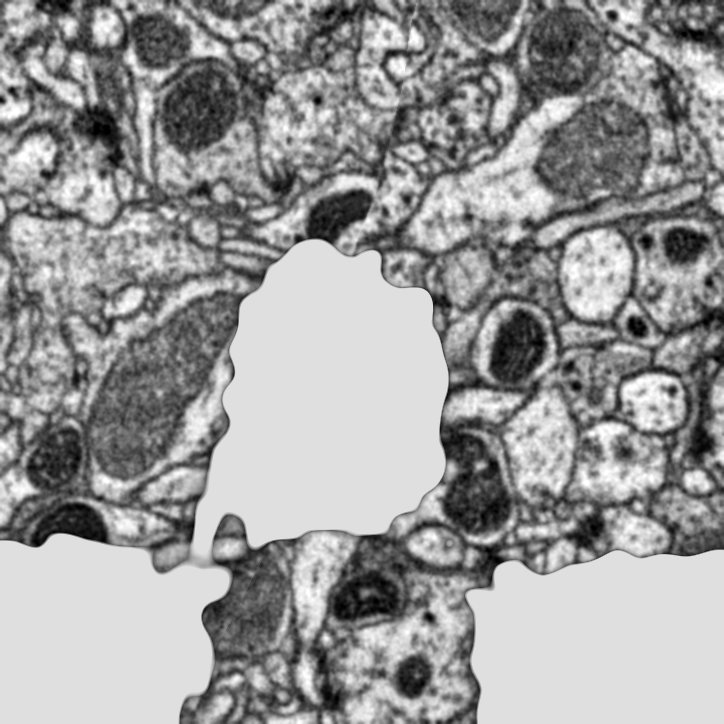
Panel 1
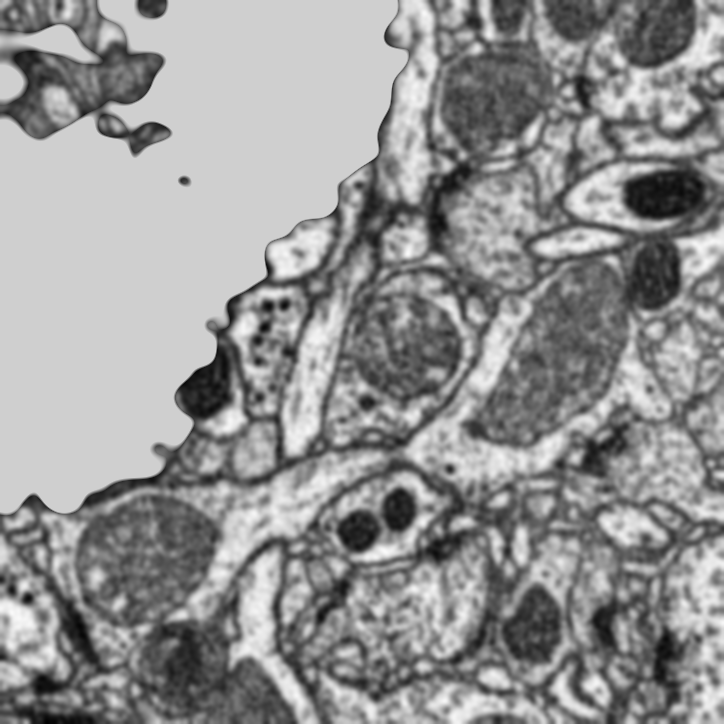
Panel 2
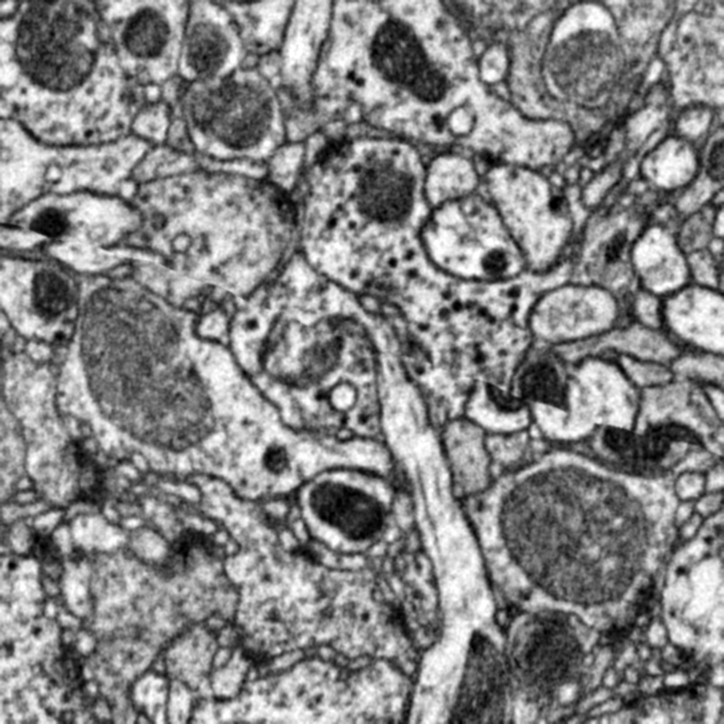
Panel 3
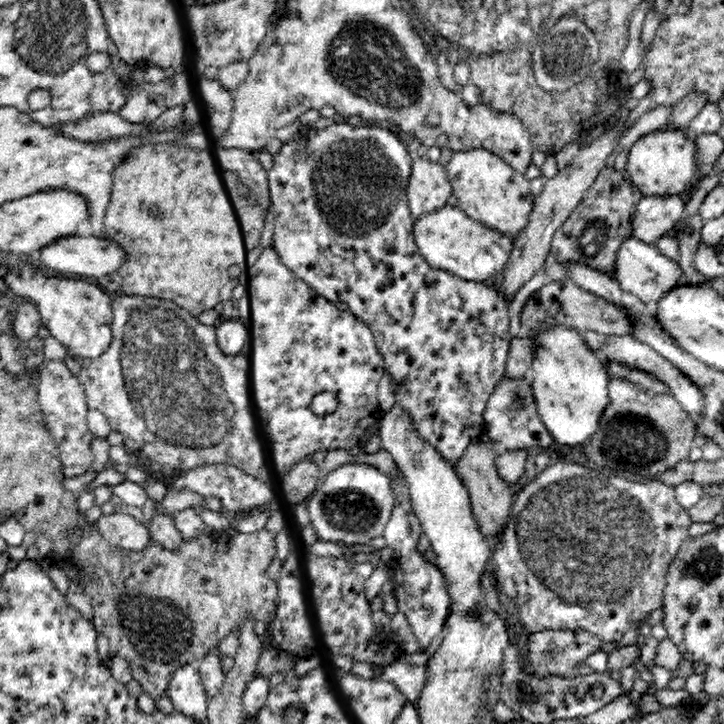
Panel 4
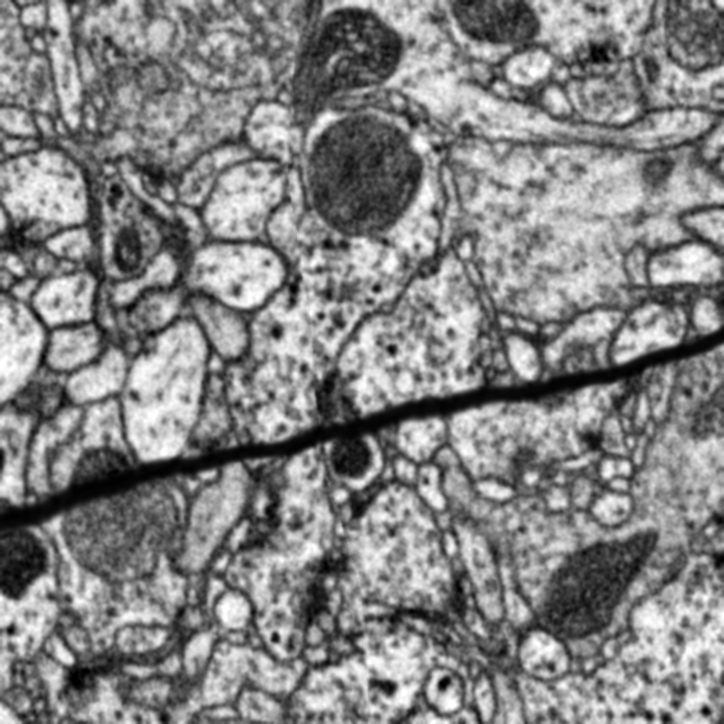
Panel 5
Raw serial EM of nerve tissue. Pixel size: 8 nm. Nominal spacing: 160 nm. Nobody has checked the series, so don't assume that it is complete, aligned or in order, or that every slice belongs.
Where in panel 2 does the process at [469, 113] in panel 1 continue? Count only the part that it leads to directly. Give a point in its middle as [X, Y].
[298, 593]

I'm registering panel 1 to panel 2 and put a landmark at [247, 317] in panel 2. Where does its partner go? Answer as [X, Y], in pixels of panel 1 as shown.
[480, 396]

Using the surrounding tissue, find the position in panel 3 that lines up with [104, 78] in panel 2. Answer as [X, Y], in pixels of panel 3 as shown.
[615, 66]

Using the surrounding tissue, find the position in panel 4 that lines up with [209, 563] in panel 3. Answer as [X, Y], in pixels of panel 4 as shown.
[245, 564]

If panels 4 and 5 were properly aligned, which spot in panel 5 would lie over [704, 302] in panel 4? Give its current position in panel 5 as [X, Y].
[16, 325]

